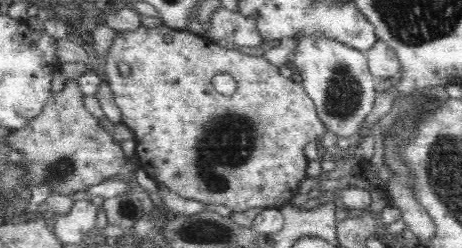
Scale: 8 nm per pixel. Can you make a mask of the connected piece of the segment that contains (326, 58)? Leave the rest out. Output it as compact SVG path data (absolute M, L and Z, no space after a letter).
M302 37L295 45L292 62L302 77L301 84L314 102L318 118L338 139L358 132L370 115L376 98L377 80L371 75L365 52L328 37Z

